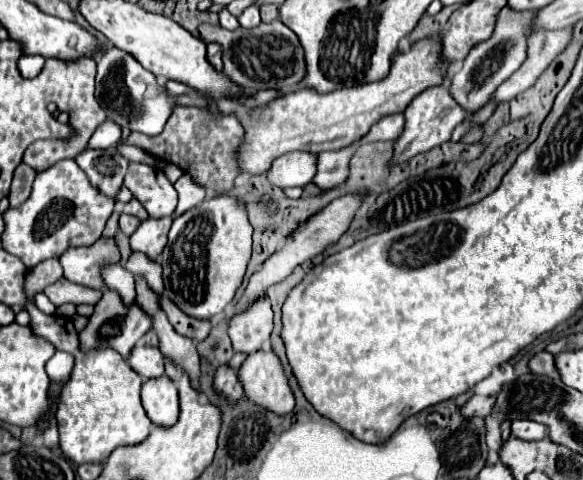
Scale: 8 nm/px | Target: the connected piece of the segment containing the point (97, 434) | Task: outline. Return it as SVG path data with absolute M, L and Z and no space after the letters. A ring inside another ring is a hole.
M54 258L42 260L32 270L28 270L24 280L24 291L28 296L26 310L32 316L30 328L38 336L54 344L56 350L74 356L74 374L70 376L70 380L62 390L56 412L58 430L60 430L60 448L64 456L74 460L76 464L104 462L116 446L142 442L152 430L152 422L140 402L142 378L132 370L132 366L128 366L128 362L114 348L106 346L106 348L82 350L78 332L70 318L58 314L50 316L36 308L35 294L43 292L46 286L58 281L60 276L62 276L62 266Z

